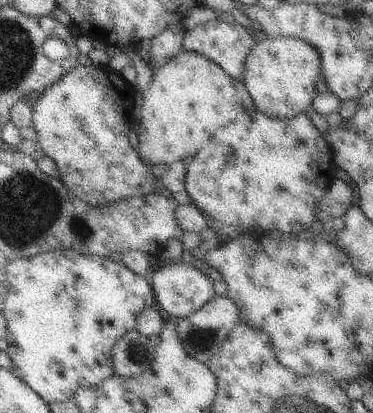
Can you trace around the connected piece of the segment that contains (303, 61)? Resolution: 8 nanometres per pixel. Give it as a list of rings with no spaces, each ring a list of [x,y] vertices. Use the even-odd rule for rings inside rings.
[[[268,37],[255,44],[249,53],[242,82],[263,115],[288,120],[311,108],[321,79],[321,57],[311,43],[294,37]]]

